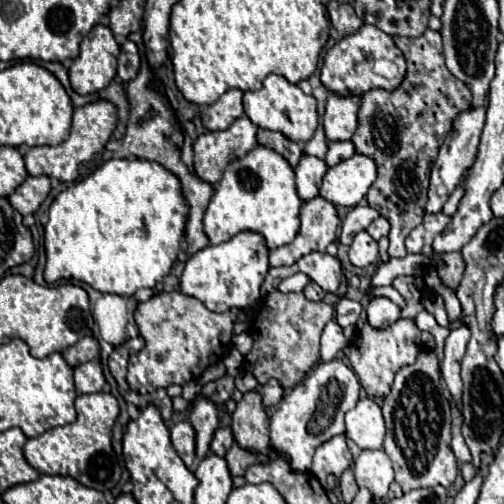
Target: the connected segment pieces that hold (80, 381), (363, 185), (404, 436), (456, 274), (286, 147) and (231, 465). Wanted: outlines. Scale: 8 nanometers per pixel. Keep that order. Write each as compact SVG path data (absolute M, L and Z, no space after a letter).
M88 361L84 365L74 367L74 381L76 381L76 393L98 393L106 385L102 367L98 361Z
M356 153L354 157L328 167L322 179L320 195L334 205L354 207L376 181L376 163L372 157Z
M434 349L420 351L414 365L394 375L390 393L384 397L386 421L384 451L394 463L396 483L404 493L420 487L450 487L458 475L458 463L450 449L450 405L440 389L440 367Z
M458 251L458 253L446 253L446 255L440 255L440 259L444 261L444 267L438 269L440 279L442 279L448 287L456 289L458 283L460 283L460 277L462 277L462 273L464 273L462 253L460 253L460 251Z
M258 129L256 137L258 137L260 145L276 149L280 155L284 155L288 159L288 163L292 167L296 167L300 155L302 155L302 147L296 141L290 141L286 135L282 135L278 131L270 131L270 129Z
M232 443L232 447L226 453L226 461L228 461L228 469L232 475L244 475L244 471L256 461L254 453L248 449L242 449L238 443Z

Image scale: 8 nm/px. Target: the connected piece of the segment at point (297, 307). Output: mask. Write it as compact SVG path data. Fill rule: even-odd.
M272 293L260 305L254 323L252 337L254 347L246 355L244 371L250 371L260 385L268 379L278 379L284 387L294 387L320 359L320 333L324 325L334 317L334 307L324 301L308 301L304 293Z

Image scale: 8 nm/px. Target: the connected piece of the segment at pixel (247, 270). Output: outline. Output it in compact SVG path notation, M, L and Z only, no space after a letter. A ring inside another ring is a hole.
M238 233L226 243L208 245L188 259L182 273L180 291L200 299L210 311L216 313L224 313L232 307L250 307L260 299L260 285L270 269L268 253L270 251L266 249L260 233Z

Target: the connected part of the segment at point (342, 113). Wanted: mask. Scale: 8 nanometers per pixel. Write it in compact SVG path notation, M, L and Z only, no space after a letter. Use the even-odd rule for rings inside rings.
M330 93L326 115L324 115L324 131L330 141L346 141L354 135L358 127L358 95L338 95Z

